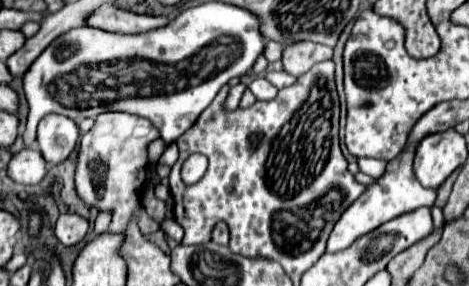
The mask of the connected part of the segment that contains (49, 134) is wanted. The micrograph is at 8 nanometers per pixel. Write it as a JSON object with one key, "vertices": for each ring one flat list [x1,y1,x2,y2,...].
{"vertices":[[47,114,37,126,37,144,43,158,59,164,71,156,79,140,77,124,61,114]]}

